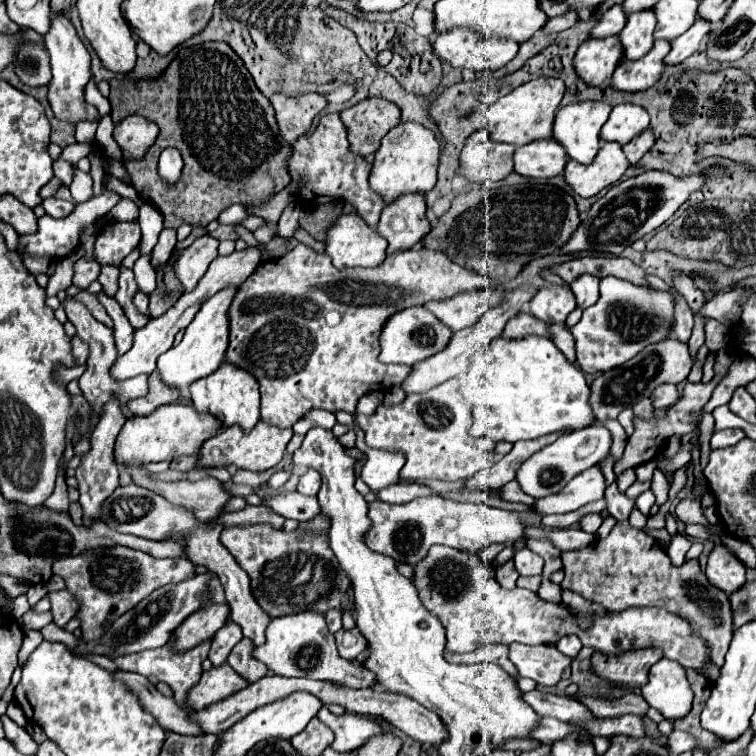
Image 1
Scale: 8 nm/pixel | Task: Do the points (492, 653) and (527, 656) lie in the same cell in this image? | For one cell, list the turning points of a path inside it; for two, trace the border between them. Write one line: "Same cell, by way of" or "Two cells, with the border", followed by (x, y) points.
Two cells, with the border (509, 645), (508, 658), (512, 661), (512, 664), (516, 666), (519, 677)

